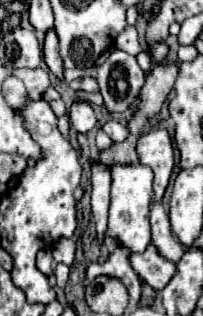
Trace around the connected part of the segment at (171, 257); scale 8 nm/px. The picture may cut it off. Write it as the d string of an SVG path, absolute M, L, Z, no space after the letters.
M154 201L150 217L152 217L152 245L158 249L158 253L164 259L178 263L180 257L184 255L184 247L178 243L178 239L170 231L168 213L164 211L164 207L160 203Z

